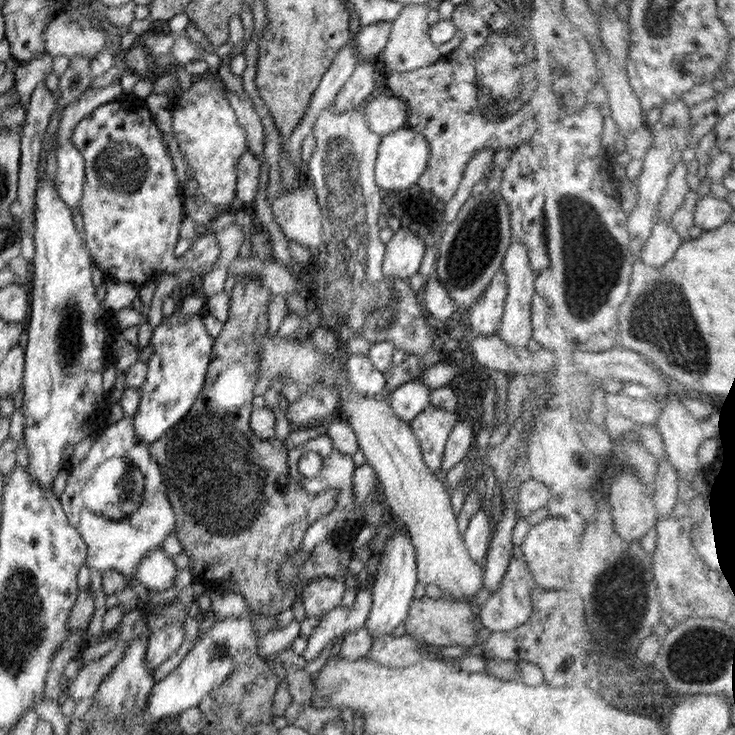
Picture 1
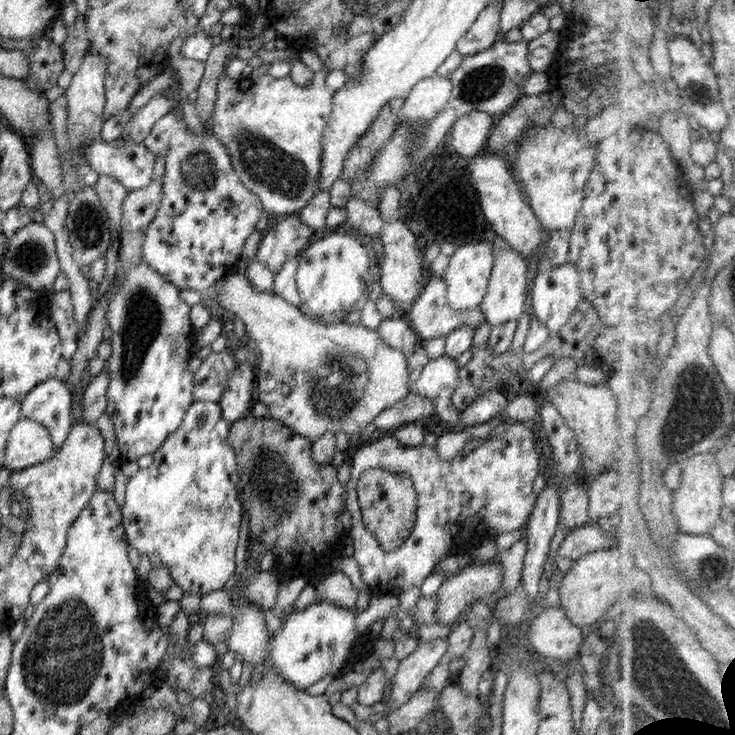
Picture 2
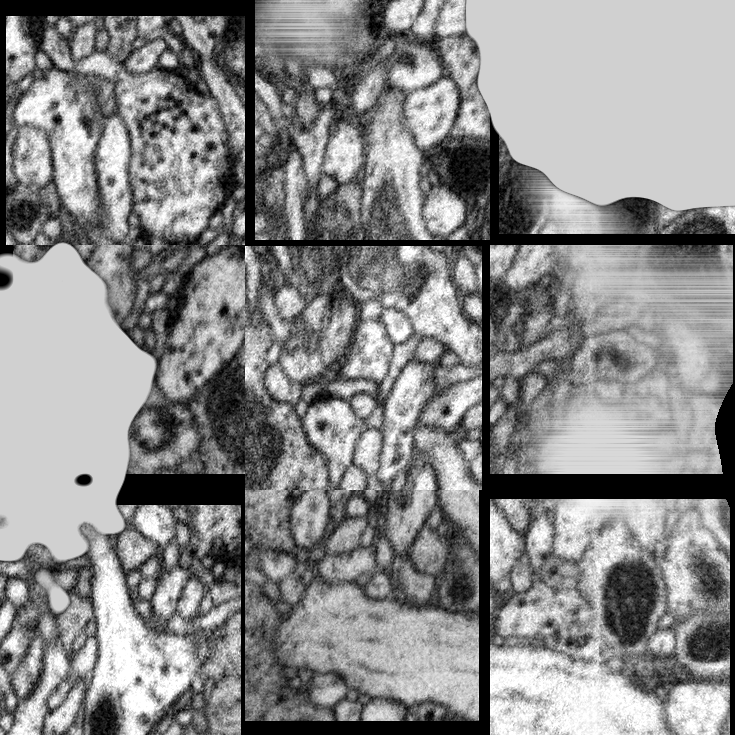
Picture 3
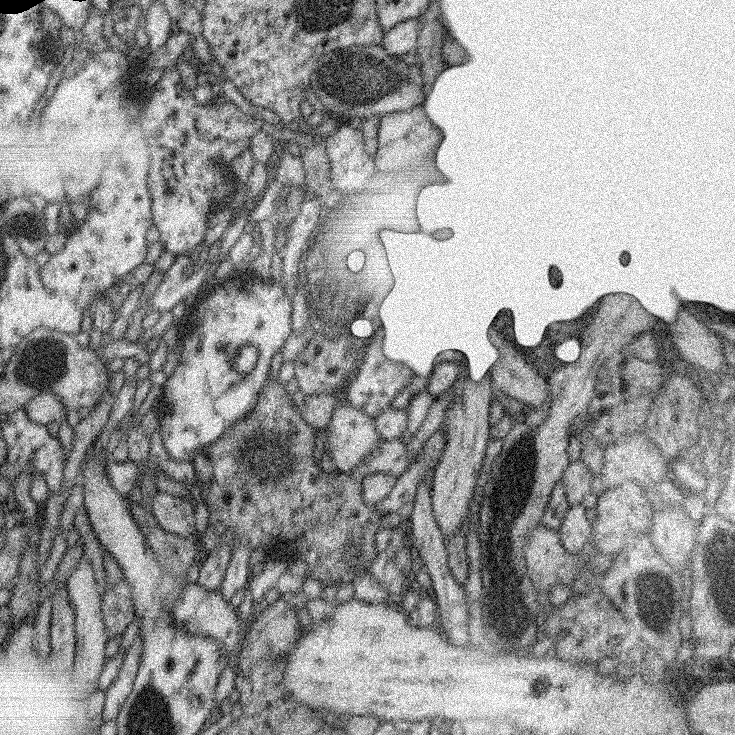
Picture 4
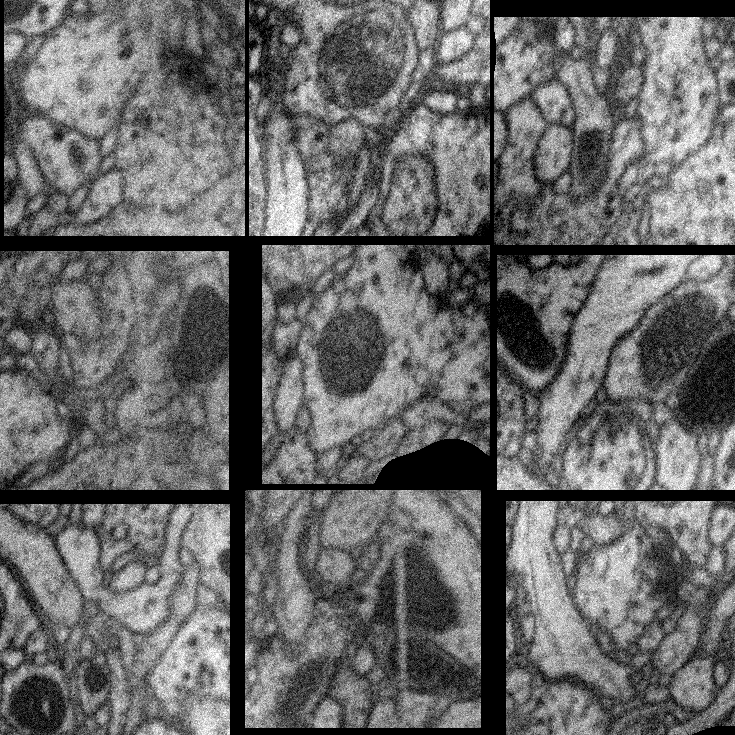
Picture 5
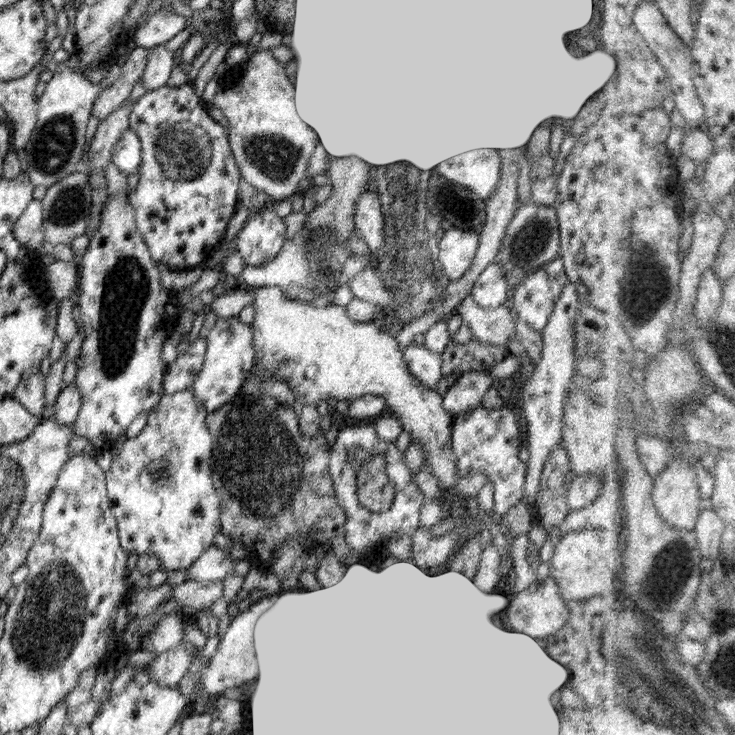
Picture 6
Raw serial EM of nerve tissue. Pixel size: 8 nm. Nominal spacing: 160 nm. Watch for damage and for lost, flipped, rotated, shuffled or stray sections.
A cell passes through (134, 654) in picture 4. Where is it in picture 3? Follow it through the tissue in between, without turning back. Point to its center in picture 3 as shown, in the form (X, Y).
(56, 725)

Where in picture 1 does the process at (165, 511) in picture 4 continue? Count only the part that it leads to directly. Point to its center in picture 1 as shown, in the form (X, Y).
(156, 571)

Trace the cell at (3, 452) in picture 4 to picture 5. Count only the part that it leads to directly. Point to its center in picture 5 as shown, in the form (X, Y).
(553, 159)

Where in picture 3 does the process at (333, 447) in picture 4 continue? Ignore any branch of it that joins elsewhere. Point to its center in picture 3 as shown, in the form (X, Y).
(330, 424)

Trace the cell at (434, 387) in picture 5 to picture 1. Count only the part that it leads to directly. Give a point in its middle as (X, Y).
(34, 586)

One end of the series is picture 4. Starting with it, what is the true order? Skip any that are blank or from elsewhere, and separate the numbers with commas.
4, 3, 1, 6, 2, 5

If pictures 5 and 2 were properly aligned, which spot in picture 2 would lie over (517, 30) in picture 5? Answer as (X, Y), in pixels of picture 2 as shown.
(2, 323)

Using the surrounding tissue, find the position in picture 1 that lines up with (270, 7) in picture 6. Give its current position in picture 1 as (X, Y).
(201, 21)

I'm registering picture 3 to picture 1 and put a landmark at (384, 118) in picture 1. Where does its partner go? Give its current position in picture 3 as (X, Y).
(427, 74)

